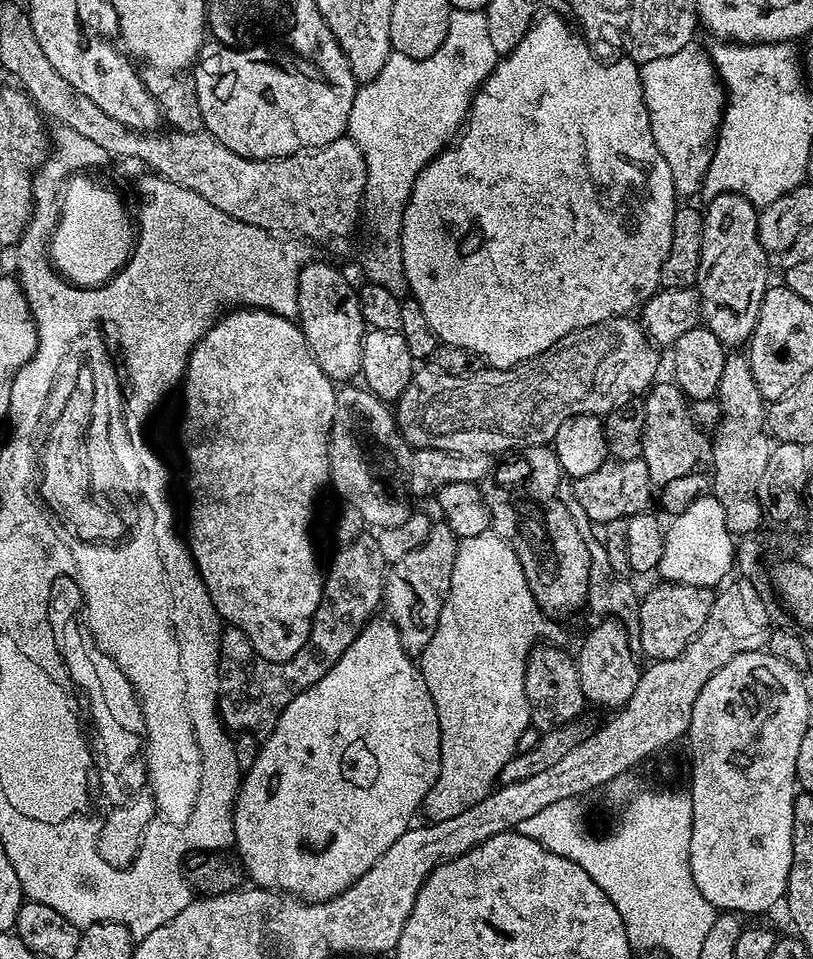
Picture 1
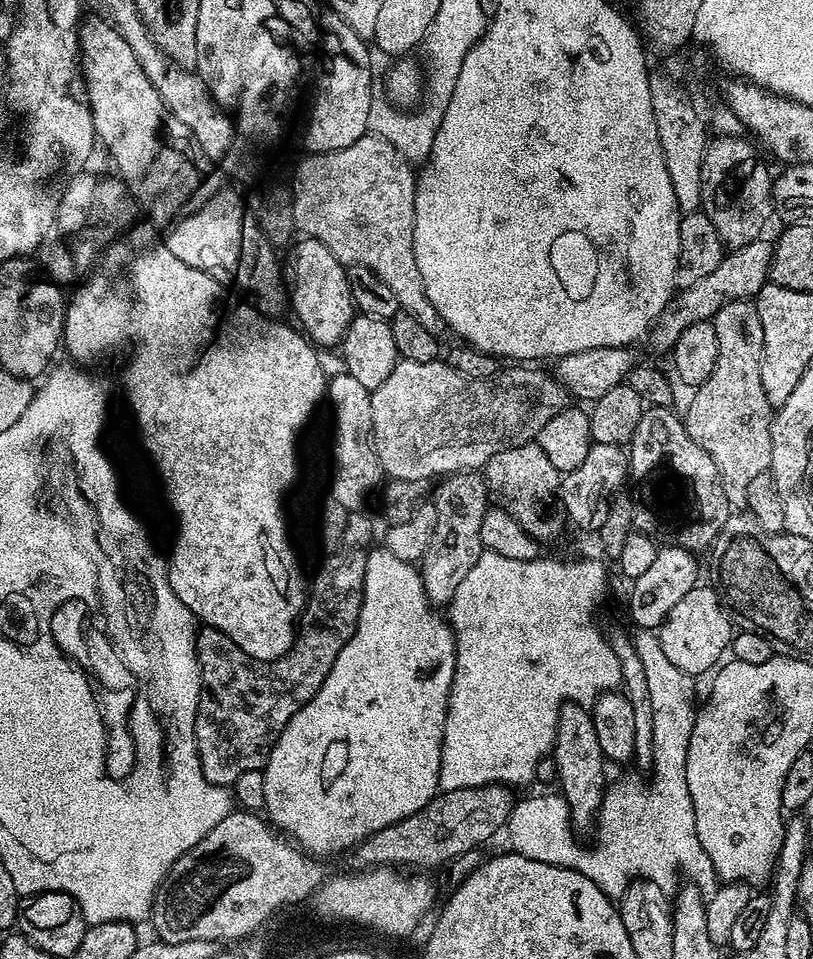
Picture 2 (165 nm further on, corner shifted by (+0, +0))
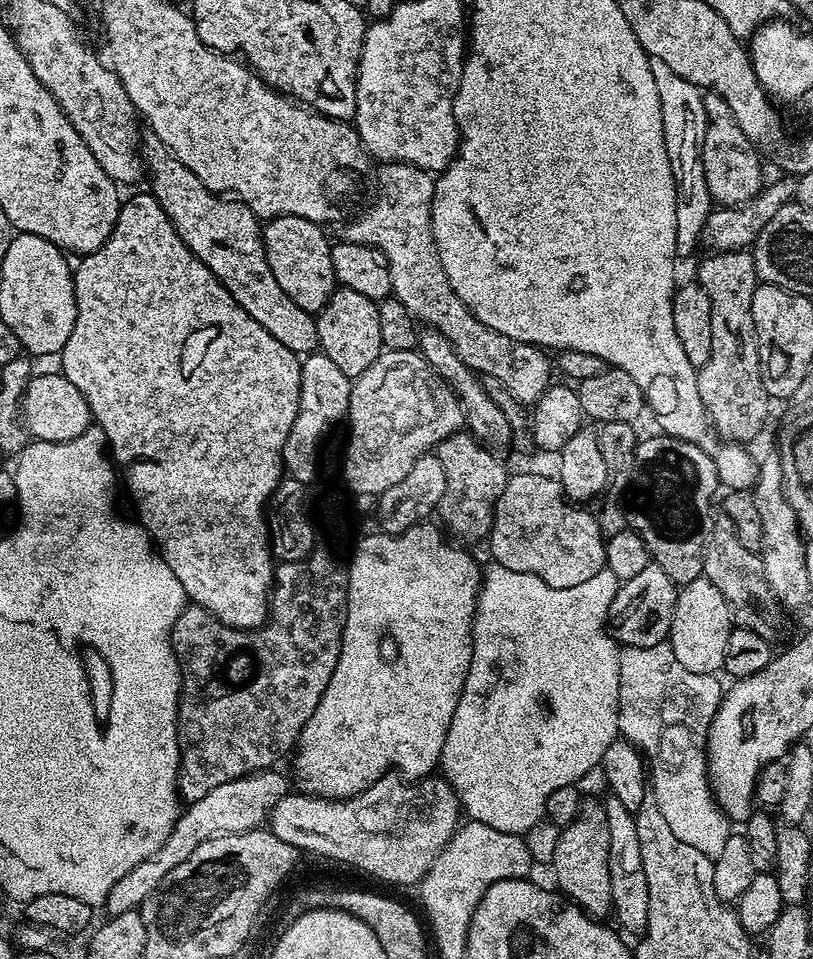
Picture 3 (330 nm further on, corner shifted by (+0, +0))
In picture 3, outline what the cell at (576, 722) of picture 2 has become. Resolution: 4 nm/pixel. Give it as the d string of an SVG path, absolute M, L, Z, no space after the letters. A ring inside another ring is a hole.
M599 799L588 800L565 828L559 829L550 868L556 871L556 884L563 895L593 918L612 912L610 894L610 822Z

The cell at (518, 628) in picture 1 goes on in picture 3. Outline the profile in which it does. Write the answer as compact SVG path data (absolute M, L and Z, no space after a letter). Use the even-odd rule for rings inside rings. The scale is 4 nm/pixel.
M492 562L489 568L485 567L482 572L480 582L480 593L476 599L476 616L472 620L472 661L470 662L470 670L466 674L466 682L462 686L462 694L458 698L458 706L454 710L454 718L450 722L450 730L446 734L446 742L442 746L442 754L440 755L439 771L442 773L443 779L447 780L448 785L456 792L456 797L460 799L460 807L466 813L469 821L485 823L492 826L496 830L508 831L510 834L521 835L527 834L534 825L541 823L545 819L544 811L548 808L548 799L555 792L560 792L563 788L568 788L571 784L576 784L588 771L599 765L600 759L606 754L606 746L610 746L620 736L620 727L618 726L618 714L620 713L620 648L615 640L612 639L607 627L606 621L608 611L610 610L610 602L614 602L616 592L620 589L621 581L606 566L602 570L598 570L598 574L594 574L594 578L590 578L587 582L582 582L579 586L570 586L569 588L555 588L546 582L542 582L542 578L538 578L534 574L522 574L518 570L510 570L506 566Z

